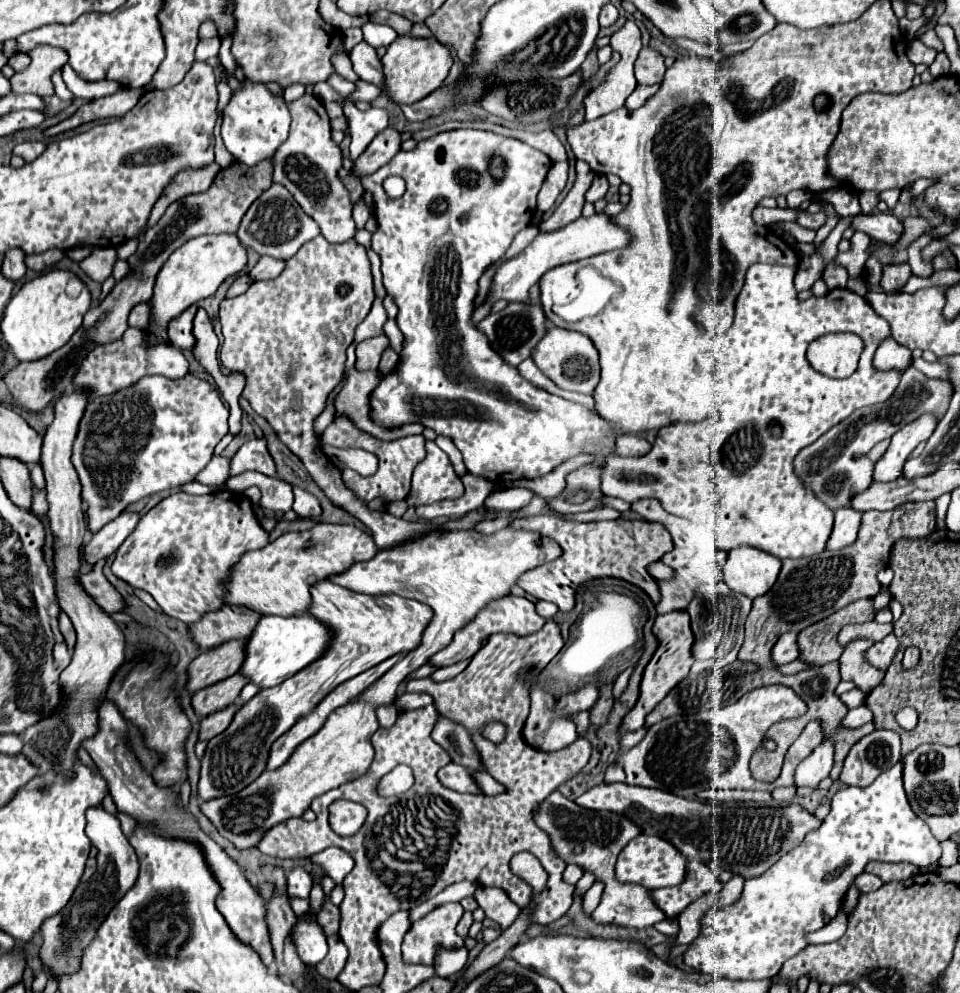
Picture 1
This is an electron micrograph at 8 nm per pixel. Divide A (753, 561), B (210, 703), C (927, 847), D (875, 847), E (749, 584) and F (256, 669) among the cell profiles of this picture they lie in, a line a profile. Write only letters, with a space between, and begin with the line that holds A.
A E
B
C D
F

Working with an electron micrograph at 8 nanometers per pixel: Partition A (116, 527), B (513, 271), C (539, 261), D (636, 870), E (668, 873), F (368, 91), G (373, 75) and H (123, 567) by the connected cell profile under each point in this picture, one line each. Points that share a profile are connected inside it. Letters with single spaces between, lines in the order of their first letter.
A
B C
D E
F
G
H

